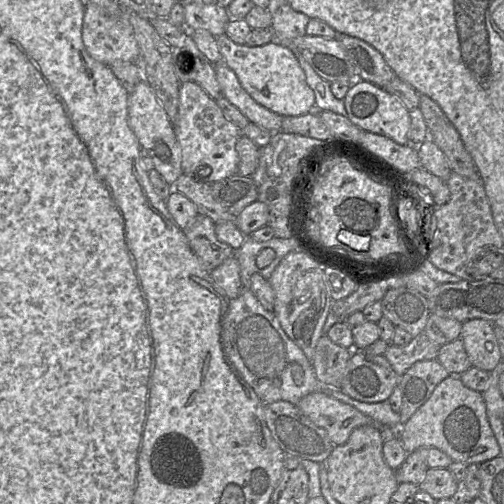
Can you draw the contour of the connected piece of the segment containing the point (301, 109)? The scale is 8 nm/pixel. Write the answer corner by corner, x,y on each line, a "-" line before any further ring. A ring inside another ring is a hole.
225,33
215,36
215,39
223,61
257,103
281,116
301,116
315,110
315,94
307,84
305,73
290,49
274,40
256,47
237,44

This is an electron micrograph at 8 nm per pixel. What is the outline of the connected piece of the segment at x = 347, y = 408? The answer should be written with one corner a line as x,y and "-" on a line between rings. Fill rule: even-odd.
321,392
304,396
296,405
326,432
335,446
344,444
355,428
374,424
355,407

